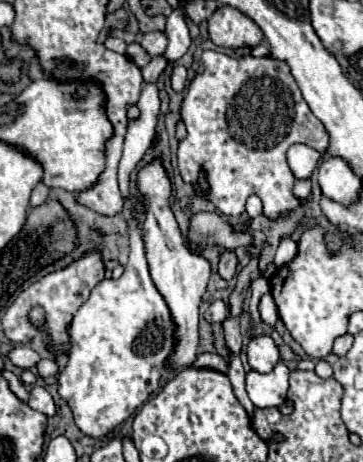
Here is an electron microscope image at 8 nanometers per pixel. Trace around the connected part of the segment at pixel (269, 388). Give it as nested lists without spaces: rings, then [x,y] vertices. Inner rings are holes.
[[[283,360],[267,374],[247,374],[247,396],[255,408],[281,408],[287,412],[287,386],[289,386],[289,368]]]

